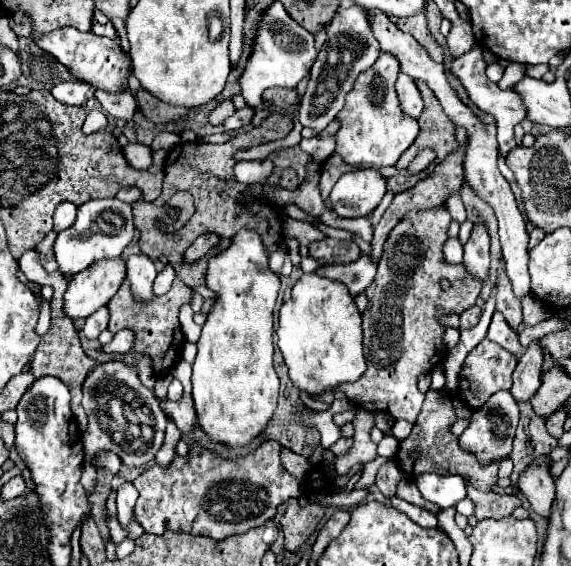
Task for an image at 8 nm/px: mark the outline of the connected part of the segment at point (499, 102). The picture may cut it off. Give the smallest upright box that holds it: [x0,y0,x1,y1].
[452,47,526,157]

